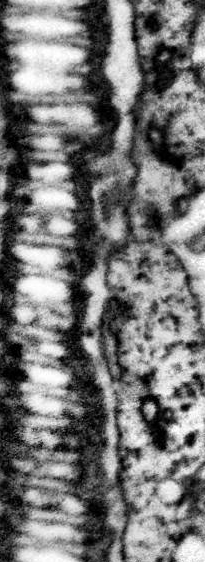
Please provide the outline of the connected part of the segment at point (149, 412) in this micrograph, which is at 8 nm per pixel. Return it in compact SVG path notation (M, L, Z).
M151 397L143 399L141 413L143 413L143 417L147 419L149 425L157 425L157 419L159 419L159 405L157 405L155 399L151 399Z

